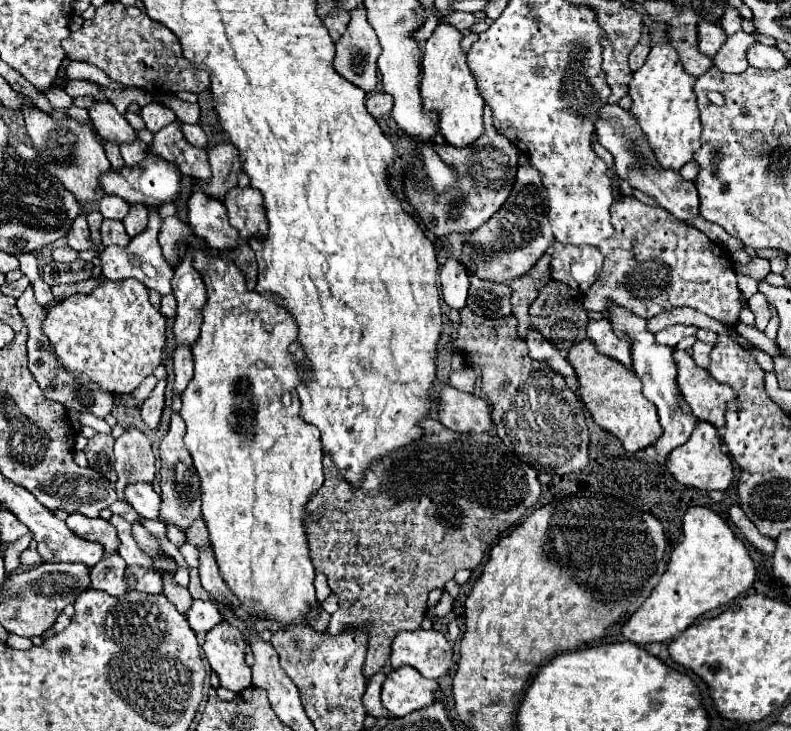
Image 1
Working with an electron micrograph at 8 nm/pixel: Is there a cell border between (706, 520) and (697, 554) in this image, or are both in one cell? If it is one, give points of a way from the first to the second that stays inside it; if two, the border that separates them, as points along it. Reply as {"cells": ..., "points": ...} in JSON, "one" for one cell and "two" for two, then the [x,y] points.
{"cells":"one","points":[[708,537]]}

